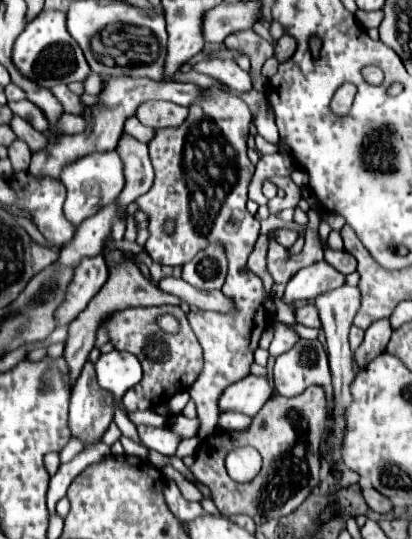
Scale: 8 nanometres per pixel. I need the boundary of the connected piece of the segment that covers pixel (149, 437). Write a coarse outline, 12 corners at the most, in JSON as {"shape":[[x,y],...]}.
{"shape":[[138,426],[148,448],[174,456],[180,444],[176,432],[164,428]]}

